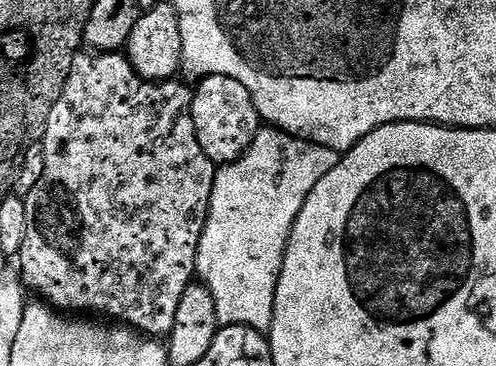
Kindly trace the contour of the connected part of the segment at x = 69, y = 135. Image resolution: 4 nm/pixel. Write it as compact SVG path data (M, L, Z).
M83 50L76 56L73 70L69 70L69 78L65 82L65 90L61 98L57 98L57 106L53 106L53 114L49 114L49 122L45 126L42 138L45 146L45 172L37 186L25 197L25 214L29 218L29 226L25 230L25 242L17 257L24 289L32 293L35 291L40 301L46 302L60 313L94 314L96 317L134 328L144 336L170 337L173 322L177 318L177 306L181 306L181 294L185 294L185 290L197 276L197 250L201 234L205 230L217 171L217 165L207 157L205 150L201 150L201 142L197 142L197 130L193 126L191 113L192 89L179 83L178 79L155 83L141 78L122 51Z

